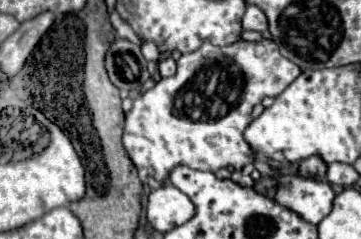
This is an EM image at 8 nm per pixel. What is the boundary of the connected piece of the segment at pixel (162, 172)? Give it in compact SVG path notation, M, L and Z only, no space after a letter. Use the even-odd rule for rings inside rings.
M260 39L260 41L256 41L256 43L236 41L236 43L226 45L226 47L214 47L214 45L210 45L210 43L204 43L198 51L188 53L188 55L182 55L182 57L178 59L176 75L166 77L166 79L160 79L152 89L148 89L146 93L142 93L140 97L134 99L132 109L126 113L126 125L124 125L124 137L122 137L124 147L126 147L126 151L128 151L130 159L132 159L132 163L134 163L138 169L146 169L148 175L154 177L156 181L166 181L166 179L168 179L168 173L170 173L176 165L188 165L188 167L192 167L192 169L198 169L198 171L212 171L212 173L218 171L220 167L230 167L230 169L240 171L246 163L252 163L252 149L246 145L246 141L244 141L244 137L242 137L242 131L244 131L244 129L250 125L250 121L252 121L252 115L250 115L250 113L252 113L252 107L254 107L256 103L260 103L260 101L262 101L264 97L268 97L268 95L272 95L272 97L280 95L300 73L302 73L302 71L298 69L298 65L294 65L292 61L288 61L286 57L282 57L280 51L278 51L278 45L276 45L274 41L268 41L268 39Z

